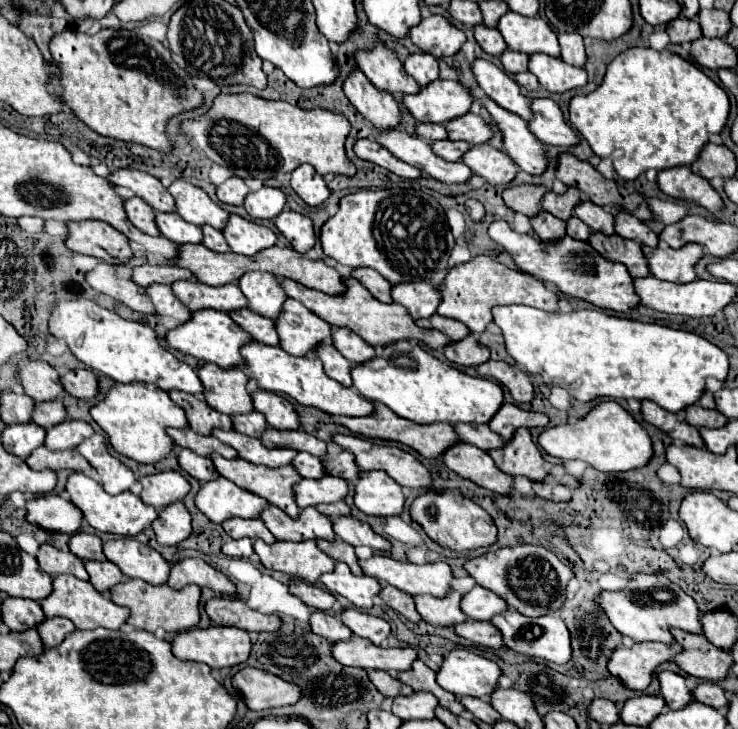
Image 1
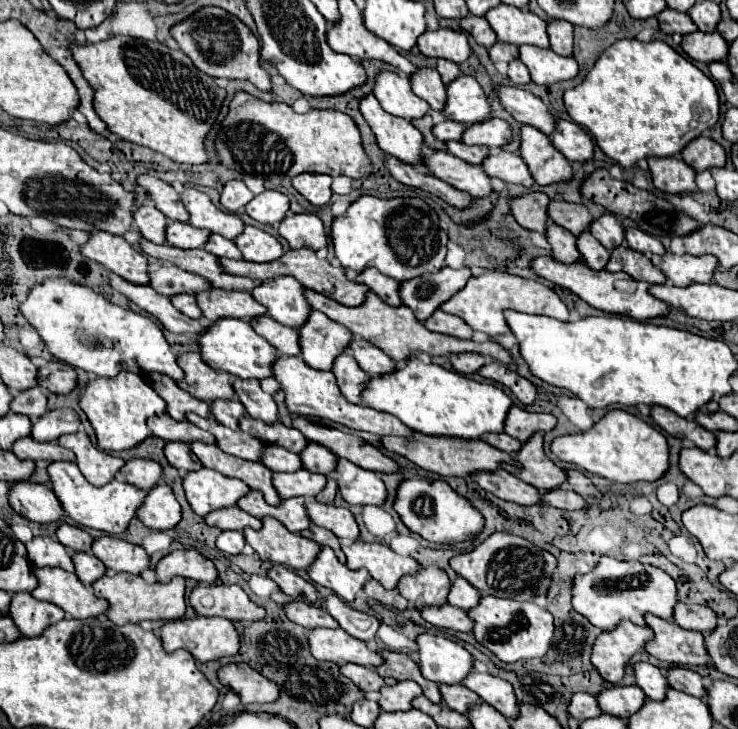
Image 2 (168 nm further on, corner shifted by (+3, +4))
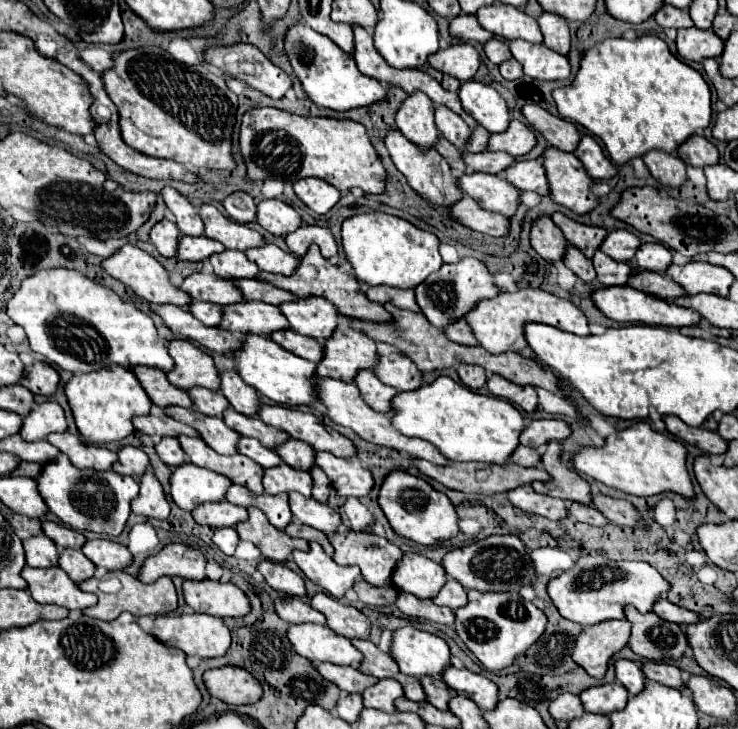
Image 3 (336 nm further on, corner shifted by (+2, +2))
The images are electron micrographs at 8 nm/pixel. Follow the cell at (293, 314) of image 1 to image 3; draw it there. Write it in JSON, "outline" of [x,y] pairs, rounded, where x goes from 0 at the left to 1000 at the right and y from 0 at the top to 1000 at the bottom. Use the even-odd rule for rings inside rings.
{"outline":[[[462,439],[451,458],[438,466],[438,491],[430,499],[430,513],[478,524],[484,508],[505,505],[508,497],[508,469]]]}

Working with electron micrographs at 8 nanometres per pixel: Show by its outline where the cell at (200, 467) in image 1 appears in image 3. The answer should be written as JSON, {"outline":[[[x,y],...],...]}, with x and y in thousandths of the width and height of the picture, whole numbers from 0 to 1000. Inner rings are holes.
{"outline":[[[221,601],[213,612],[210,612],[215,628],[232,639],[232,642],[240,642],[245,636],[251,636],[251,620],[248,615],[243,612],[243,604],[240,601]]]}

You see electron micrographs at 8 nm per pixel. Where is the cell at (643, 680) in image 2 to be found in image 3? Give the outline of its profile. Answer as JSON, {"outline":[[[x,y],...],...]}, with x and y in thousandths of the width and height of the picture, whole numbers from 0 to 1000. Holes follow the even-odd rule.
{"outline":[[[836,905],[833,908],[833,925],[836,925],[836,933],[850,944],[850,949],[855,955],[863,955],[874,947],[874,925],[871,919],[866,916],[863,908],[855,908],[855,905]]]}

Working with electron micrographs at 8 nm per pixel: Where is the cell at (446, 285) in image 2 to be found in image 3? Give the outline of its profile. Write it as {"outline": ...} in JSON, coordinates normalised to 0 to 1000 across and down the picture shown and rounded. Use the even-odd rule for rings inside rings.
{"outline":[[[627,354],[619,362],[600,362],[598,370],[584,376],[584,381],[573,384],[573,390],[562,395],[562,409],[570,428],[592,450],[606,447],[606,442],[622,439],[627,431],[633,431],[633,422],[644,420],[644,412],[665,409],[668,403],[676,403],[676,398],[671,395],[657,362],[644,354]]]}

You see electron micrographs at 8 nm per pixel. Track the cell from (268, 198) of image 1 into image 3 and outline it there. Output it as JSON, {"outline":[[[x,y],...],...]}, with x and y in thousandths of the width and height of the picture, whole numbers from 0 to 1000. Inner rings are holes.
{"outline":[[[367,272],[348,280],[348,305],[373,324],[386,324],[408,310],[408,296],[386,277]]]}

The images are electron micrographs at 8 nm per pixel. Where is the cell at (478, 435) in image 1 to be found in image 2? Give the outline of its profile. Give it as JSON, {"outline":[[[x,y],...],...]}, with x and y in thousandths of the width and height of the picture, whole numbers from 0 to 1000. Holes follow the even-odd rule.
{"outline":[[[683,593],[680,595],[661,595],[661,598],[656,598],[656,604],[664,612],[669,612],[669,615],[675,615],[680,620],[688,620],[688,623],[699,623],[707,615],[707,609],[702,604],[696,604],[694,598],[688,598]]]}

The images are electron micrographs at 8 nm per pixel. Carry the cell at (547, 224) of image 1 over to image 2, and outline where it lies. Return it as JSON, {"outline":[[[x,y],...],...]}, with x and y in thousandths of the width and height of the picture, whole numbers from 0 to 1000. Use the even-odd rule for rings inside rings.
{"outline":[[[743,305],[740,326],[748,337],[748,354],[751,357],[756,357],[762,362],[778,362],[778,359],[789,357],[783,340],[780,340],[780,326],[772,318],[767,318],[762,310]]]}

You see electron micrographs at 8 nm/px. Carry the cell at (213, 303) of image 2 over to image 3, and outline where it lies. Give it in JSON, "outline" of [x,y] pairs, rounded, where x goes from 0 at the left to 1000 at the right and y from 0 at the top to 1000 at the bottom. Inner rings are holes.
{"outline":[[[329,412],[321,417],[310,417],[302,422],[297,450],[308,455],[343,455],[343,458],[367,458],[373,453],[392,450],[389,436],[381,431],[375,420],[348,412]]]}

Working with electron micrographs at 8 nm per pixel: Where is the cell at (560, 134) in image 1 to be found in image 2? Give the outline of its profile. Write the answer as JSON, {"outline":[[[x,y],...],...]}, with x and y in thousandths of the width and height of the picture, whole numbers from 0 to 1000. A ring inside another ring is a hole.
{"outline":[[[756,165],[753,178],[745,187],[748,198],[772,219],[772,222],[794,222],[805,214],[805,195],[799,184],[778,167]]]}

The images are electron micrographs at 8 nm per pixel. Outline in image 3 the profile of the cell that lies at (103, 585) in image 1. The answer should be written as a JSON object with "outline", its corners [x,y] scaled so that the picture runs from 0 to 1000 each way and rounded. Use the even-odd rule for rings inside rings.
{"outline":[[[83,754],[80,779],[85,779],[102,801],[121,796],[129,787],[129,774],[110,754]]]}

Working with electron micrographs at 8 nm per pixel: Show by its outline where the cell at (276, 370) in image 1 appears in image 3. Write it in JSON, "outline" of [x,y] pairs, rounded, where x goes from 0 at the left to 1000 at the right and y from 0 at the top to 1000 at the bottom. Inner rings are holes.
{"outline":[[[427,519],[427,538],[430,538],[430,549],[432,554],[438,554],[443,560],[443,571],[449,579],[459,582],[459,584],[470,584],[476,587],[481,595],[486,595],[492,604],[514,609],[514,612],[524,612],[524,615],[535,615],[535,617],[546,617],[562,628],[576,628],[587,636],[606,636],[608,631],[600,628],[600,623],[595,623],[595,617],[589,617],[589,612],[584,612],[579,604],[570,601],[551,601],[546,595],[541,595],[538,590],[533,590],[530,579],[524,579],[524,568],[508,565],[503,562],[489,546],[486,546],[486,535],[481,527],[476,524],[465,524],[465,521],[451,521],[451,519]]]}

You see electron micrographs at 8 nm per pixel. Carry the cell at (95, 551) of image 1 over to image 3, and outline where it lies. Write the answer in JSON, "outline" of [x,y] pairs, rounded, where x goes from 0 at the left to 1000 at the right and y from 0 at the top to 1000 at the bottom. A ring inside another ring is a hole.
{"outline":[[[58,716],[58,730],[77,746],[80,754],[110,752],[118,743],[118,738],[107,727],[99,727],[75,716]]]}

